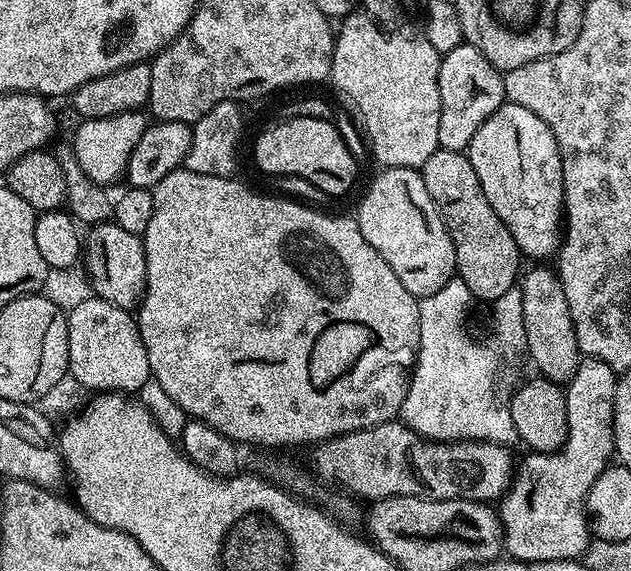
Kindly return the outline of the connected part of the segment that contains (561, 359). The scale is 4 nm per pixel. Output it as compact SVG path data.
M533 265L520 276L519 286L523 297L524 350L529 350L540 374L552 383L568 384L575 369L581 364L582 353L575 341L575 327L567 309L567 297L563 293L561 278L552 266Z

